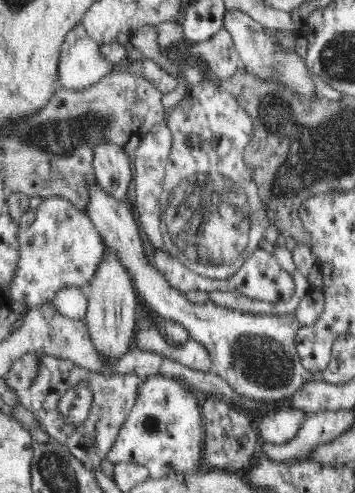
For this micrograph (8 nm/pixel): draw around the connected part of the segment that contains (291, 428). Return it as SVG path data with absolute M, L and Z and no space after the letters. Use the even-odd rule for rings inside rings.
M297 407L277 408L261 414L258 432L265 441L280 445L297 434L305 417L305 411Z

